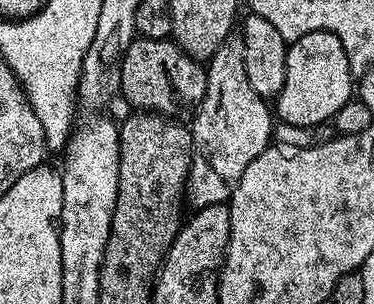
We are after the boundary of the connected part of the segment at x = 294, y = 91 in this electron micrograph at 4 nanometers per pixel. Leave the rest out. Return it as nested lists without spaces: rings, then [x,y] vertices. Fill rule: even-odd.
[[[328,31],[305,33],[305,37],[287,48],[285,85],[278,99],[274,100],[274,114],[282,122],[293,126],[317,127],[326,124],[334,120],[336,113],[353,99],[351,78],[353,72],[345,45],[341,45],[336,35]]]

